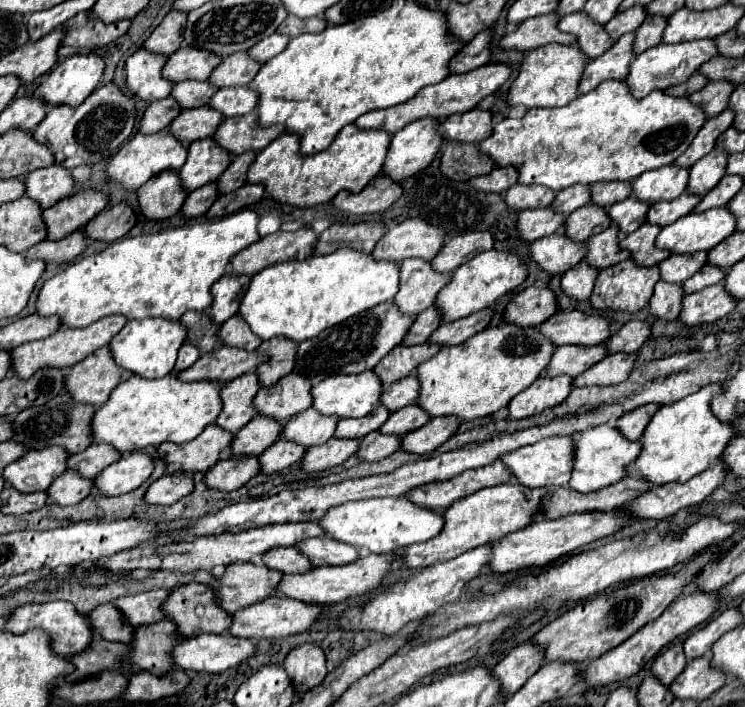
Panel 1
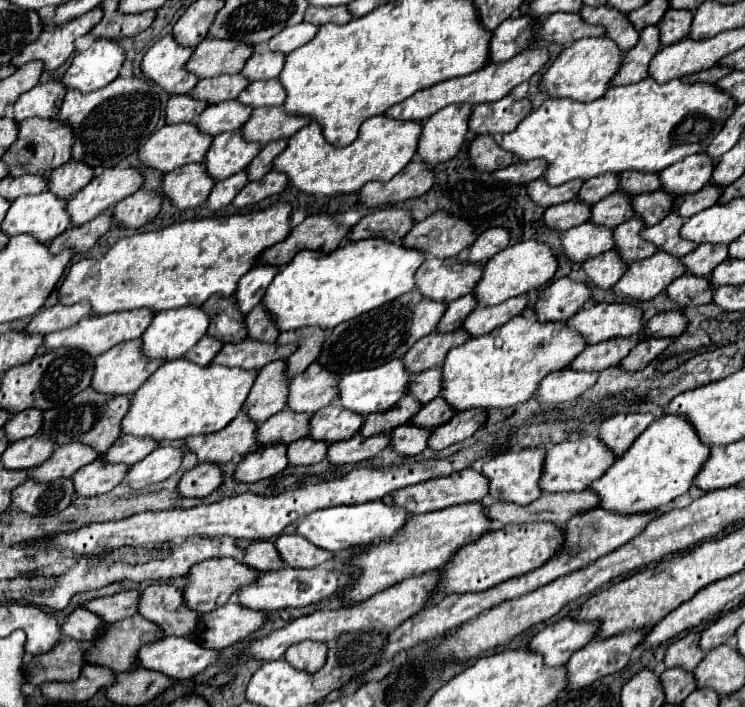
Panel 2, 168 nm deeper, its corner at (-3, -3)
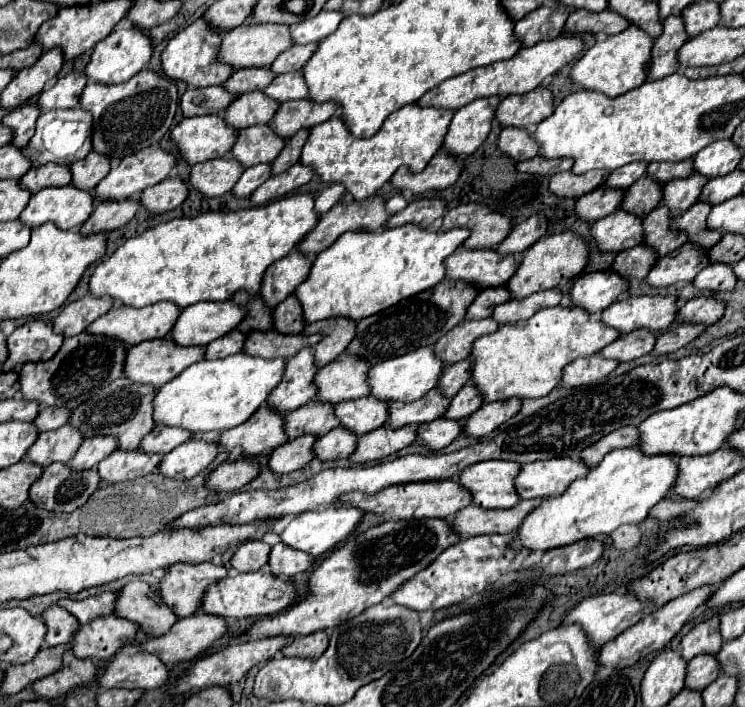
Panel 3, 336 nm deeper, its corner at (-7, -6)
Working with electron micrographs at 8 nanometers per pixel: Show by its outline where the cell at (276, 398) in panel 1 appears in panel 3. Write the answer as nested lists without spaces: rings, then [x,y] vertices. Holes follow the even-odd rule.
[[[340,355],[330,365],[318,369],[314,385],[316,397],[314,401],[324,401],[330,405],[338,405],[342,401],[352,401],[368,395],[366,373],[370,365],[360,361],[358,357]]]

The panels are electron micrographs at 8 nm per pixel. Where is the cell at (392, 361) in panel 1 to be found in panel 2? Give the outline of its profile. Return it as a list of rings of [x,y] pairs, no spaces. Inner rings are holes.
[[[454,330],[452,334],[428,334],[422,340],[418,340],[402,358],[408,372],[410,374],[420,374],[428,368],[434,366],[442,366],[446,354],[450,348],[460,346],[462,342],[466,342],[470,338],[470,334],[466,330]]]

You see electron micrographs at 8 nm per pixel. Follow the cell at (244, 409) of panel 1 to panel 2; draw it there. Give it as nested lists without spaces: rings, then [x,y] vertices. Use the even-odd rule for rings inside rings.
[[[276,360],[258,372],[258,378],[250,390],[242,412],[250,414],[254,422],[266,422],[270,416],[286,408],[288,400],[288,378],[286,360]]]

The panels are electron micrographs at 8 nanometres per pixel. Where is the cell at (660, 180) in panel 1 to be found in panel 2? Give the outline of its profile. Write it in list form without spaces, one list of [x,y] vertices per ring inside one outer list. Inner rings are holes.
[[[690,154],[688,158],[684,158],[684,162],[676,162],[676,166],[668,166],[668,170],[660,172],[662,188],[668,192],[676,192],[678,196],[696,192],[710,182],[714,166],[716,160],[708,156]]]

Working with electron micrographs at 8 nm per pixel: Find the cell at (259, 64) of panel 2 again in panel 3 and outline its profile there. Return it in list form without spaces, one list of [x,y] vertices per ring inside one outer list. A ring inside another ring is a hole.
[[[292,45],[288,47],[284,53],[280,53],[276,57],[276,61],[270,65],[270,71],[274,75],[280,75],[280,73],[292,73],[292,71],[300,71],[304,61],[314,53],[316,45]]]

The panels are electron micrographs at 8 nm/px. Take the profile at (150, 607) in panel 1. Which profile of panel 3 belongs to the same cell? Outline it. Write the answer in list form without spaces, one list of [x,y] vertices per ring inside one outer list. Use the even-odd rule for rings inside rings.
[[[102,593],[96,597],[88,597],[82,601],[74,599],[60,599],[58,605],[70,611],[82,625],[88,625],[90,621],[106,615],[114,615],[116,611],[116,597],[118,593]]]

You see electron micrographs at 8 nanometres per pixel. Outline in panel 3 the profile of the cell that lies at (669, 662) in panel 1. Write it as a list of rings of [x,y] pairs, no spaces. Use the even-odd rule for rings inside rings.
[[[714,615],[708,621],[698,623],[690,633],[686,633],[680,641],[682,659],[690,661],[692,657],[702,655],[702,653],[716,655],[722,647],[722,637],[720,637],[718,625],[720,625],[720,619],[718,619],[718,615]]]

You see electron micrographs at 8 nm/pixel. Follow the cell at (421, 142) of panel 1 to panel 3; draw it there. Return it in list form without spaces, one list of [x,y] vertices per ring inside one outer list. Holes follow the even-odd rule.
[[[486,97],[458,109],[450,121],[442,151],[452,157],[472,155],[490,133],[490,123],[494,119],[498,101],[498,97]]]

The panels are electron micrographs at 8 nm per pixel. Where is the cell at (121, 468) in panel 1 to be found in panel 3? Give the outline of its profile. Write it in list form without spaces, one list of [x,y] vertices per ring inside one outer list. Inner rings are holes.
[[[186,441],[184,445],[178,445],[170,453],[166,453],[156,471],[170,479],[192,479],[212,463],[216,453],[218,447],[214,443]]]

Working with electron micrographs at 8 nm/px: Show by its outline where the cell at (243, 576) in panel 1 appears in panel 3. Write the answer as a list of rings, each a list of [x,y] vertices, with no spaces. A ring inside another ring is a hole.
[[[180,563],[170,567],[170,573],[162,579],[158,591],[164,603],[178,617],[190,617],[200,611],[208,587],[222,581],[224,577],[228,577],[228,569],[222,563]]]

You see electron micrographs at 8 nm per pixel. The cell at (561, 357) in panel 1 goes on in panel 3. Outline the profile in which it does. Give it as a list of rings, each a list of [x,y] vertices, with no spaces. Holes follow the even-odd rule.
[[[638,329],[626,335],[620,335],[616,341],[612,341],[608,347],[604,347],[600,351],[600,357],[604,359],[616,359],[620,363],[624,361],[632,361],[638,359],[642,355],[648,355],[654,347],[656,335],[646,331],[646,329]]]

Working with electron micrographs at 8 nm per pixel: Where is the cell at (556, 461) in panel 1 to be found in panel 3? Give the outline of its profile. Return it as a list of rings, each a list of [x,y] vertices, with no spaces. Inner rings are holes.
[[[482,461],[460,473],[458,481],[472,493],[476,505],[484,509],[508,509],[522,501],[514,485],[520,467],[516,461]]]

